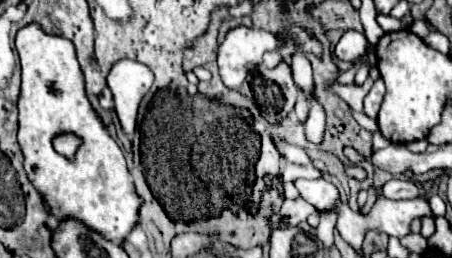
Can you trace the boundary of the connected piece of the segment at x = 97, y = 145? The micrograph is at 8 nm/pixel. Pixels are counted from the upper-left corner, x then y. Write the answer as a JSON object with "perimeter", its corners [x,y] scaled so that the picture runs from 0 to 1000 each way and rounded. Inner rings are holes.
{"perimeter":[[[62,89],[35,128],[35,198],[49,252],[40,554],[53,593],[62,694],[88,740],[93,771],[106,779],[115,833],[168,841],[243,934],[274,934],[288,888],[305,864],[305,810],[314,779],[292,740],[265,570],[239,523],[186,368],[186,298],[168,236],[164,174],[142,143],[88,120],[80,89]],[[106,329],[119,329],[133,360],[115,368]],[[137,508],[159,508],[181,531],[181,562],[164,624],[128,601],[115,570],[115,531]]]}

